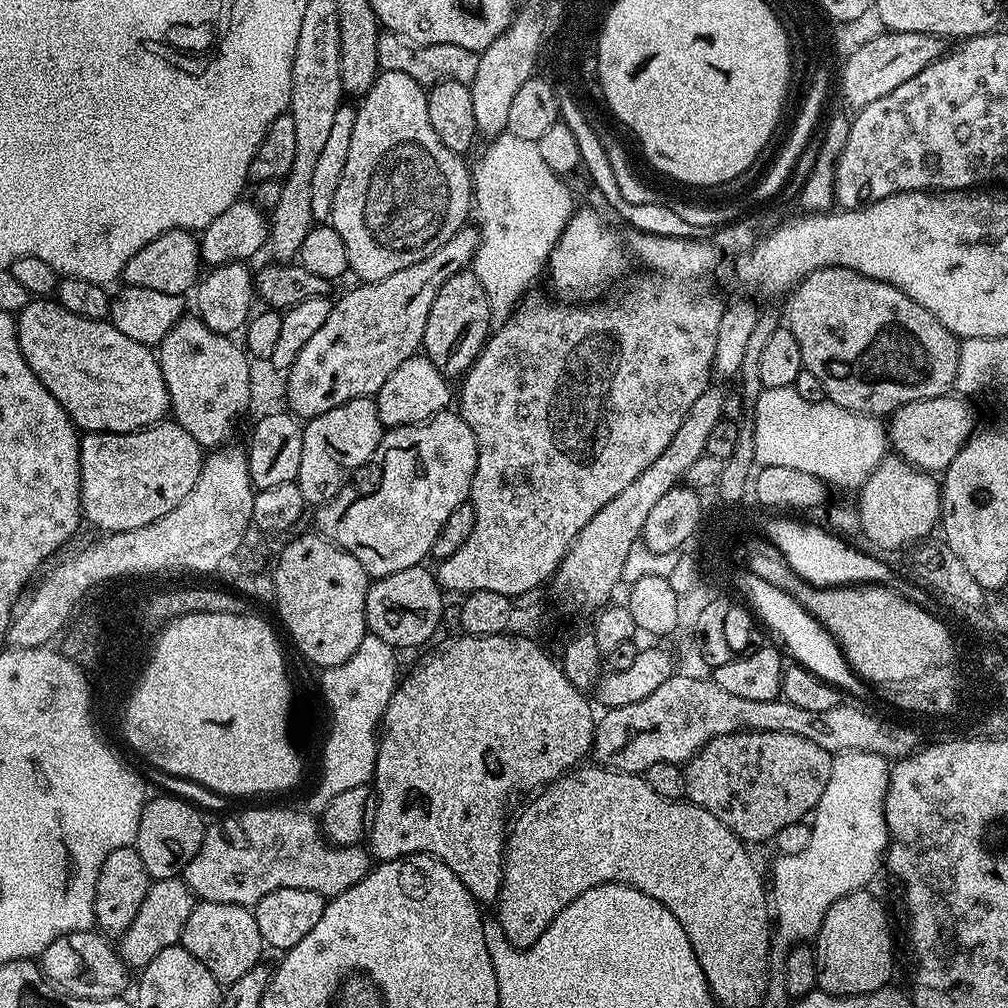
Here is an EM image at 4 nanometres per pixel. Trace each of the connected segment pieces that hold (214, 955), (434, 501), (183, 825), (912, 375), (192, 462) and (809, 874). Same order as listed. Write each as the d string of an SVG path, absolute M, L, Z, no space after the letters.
M205 900L194 904L179 943L190 950L190 954L194 954L194 958L198 958L198 962L202 962L202 966L206 966L206 970L210 970L210 974L214 974L222 986L238 982L246 970L261 963L263 956L260 955L266 952L262 934L258 934L256 913L252 908Z
M459 411L439 412L425 424L389 427L380 437L378 450L374 450L367 462L349 476L336 497L315 509L315 531L358 558L372 578L398 574L398 570L423 565L424 559L427 561L432 555L446 518L450 518L450 514L471 497L477 466L478 446L474 442L474 430L466 426Z
M161 794L147 801L138 822L138 834L134 845L142 858L142 866L153 881L174 879L183 873L184 867L198 854L206 831L201 809L180 799L179 796Z
M819 268L803 277L786 299L788 305L783 306L782 316L798 341L798 350L802 350L804 371L822 382L822 390L831 403L863 416L884 418L906 402L938 398L953 391L960 340L902 289L849 268Z
M165 418L159 424L151 424L149 428L139 428L137 432L84 432L80 436L80 507L83 519L87 523L89 520L94 527L101 528L99 530L101 533L107 534L138 530L138 526L146 526L150 522L170 514L170 510L174 510L174 506L178 506L178 502L182 502L182 498L186 498L186 494L190 494L190 490L194 490L194 486L198 482L198 474L204 465L204 458L205 453L200 444L194 442L194 438L190 438L190 434L186 434L186 430L182 430L182 426L172 418Z
M837 752L833 755L830 782L826 782L826 790L822 790L822 798L817 802L815 813L810 820L811 832L809 834L809 845L798 854L777 855L777 860L772 864L770 896L774 901L774 928L778 933L779 939L781 936L788 943L788 946L796 946L801 942L808 942L815 938L820 933L822 918L826 918L826 910L830 910L830 906L834 906L834 902L838 902L838 898L842 898L851 892L857 892L859 888L868 888L871 885L871 880L876 876L876 871L879 868L881 871L888 850L888 827L886 826L886 818L884 817L884 799L886 798L886 790L888 789L889 771L889 761L878 754L872 754L870 752Z

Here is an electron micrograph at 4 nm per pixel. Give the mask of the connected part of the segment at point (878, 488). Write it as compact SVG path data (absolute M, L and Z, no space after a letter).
M895 454L889 455L872 471L864 487L859 489L858 496L860 496L858 524L860 520L860 528L864 531L865 538L880 548L900 548L903 544L912 546L931 537L928 535L931 534L932 527L934 529L937 527L940 518L940 484L937 477L913 468Z

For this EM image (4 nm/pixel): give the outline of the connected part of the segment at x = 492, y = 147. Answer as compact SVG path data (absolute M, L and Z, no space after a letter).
M501 134L487 143L488 149L472 172L474 208L480 211L480 245L470 270L488 295L491 323L499 326L521 303L527 288L542 276L562 230L570 222L574 203L571 190L564 185L567 183L538 154L536 141Z

